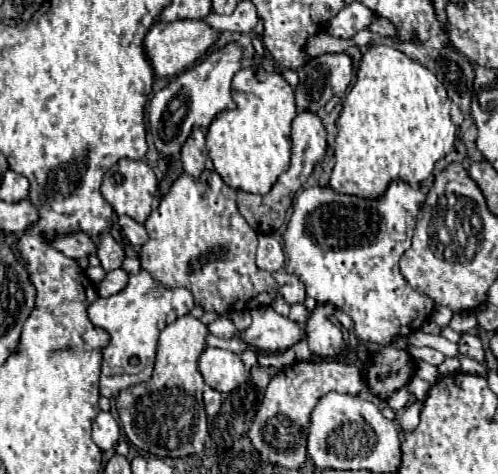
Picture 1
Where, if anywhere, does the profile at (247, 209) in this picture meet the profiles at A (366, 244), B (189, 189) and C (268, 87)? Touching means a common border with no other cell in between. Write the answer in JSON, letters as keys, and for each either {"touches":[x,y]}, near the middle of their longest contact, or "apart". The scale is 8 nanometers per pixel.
{"A":{"touches":[291,208]},"B":{"touches":[242,214]},"C":{"touches":[284,171]}}

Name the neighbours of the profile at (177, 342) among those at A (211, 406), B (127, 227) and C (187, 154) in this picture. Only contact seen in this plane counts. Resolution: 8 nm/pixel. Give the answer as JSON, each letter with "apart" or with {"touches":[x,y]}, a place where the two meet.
{"A":{"touches":[203,403]},"B":"apart","C":"apart"}

